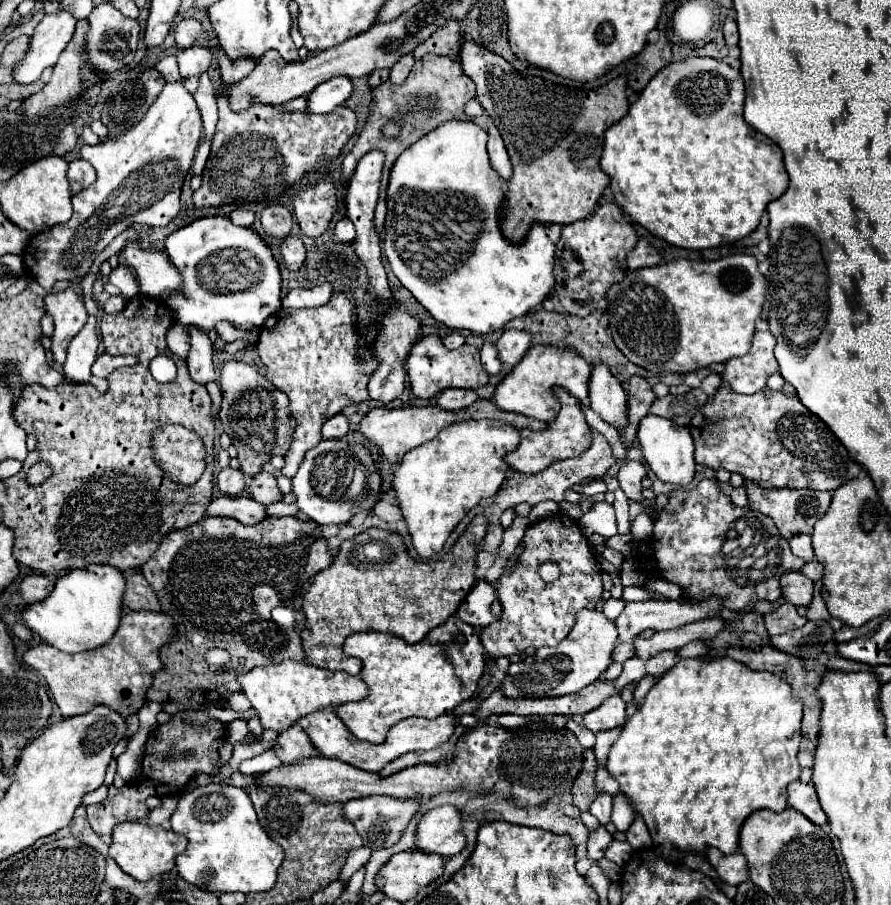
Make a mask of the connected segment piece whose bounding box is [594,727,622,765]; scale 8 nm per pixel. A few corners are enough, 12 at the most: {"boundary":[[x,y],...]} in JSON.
{"boundary":[[622,727],[596,733],[598,765],[606,763],[612,743],[620,737]]}

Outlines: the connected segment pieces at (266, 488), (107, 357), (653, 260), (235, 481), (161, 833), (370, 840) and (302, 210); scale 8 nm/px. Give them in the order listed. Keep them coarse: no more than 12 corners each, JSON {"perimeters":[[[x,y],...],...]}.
{"perimeters":[[[266,471],[250,479],[248,493],[264,505],[280,501],[274,475]],[[104,351],[94,361],[92,373],[108,377],[122,365],[134,365],[136,357]],[[638,239],[636,247],[628,253],[628,269],[644,269],[658,265],[660,255]],[[226,467],[216,485],[222,495],[236,497],[244,491],[246,479],[240,471]],[[118,823],[110,857],[138,881],[168,874],[186,837]],[[362,797],[344,819],[370,849],[394,845],[420,799]],[[330,179],[294,195],[300,231],[319,237],[336,211]]]}

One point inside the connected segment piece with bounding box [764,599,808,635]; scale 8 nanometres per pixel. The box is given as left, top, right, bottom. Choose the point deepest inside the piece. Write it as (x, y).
(784, 619)

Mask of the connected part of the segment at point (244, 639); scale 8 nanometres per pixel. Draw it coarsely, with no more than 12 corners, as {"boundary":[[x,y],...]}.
{"boundary":[[202,517],[142,567],[176,641],[150,701],[220,695],[192,671],[222,647],[246,673],[304,661],[302,609],[332,563],[322,529]]}

